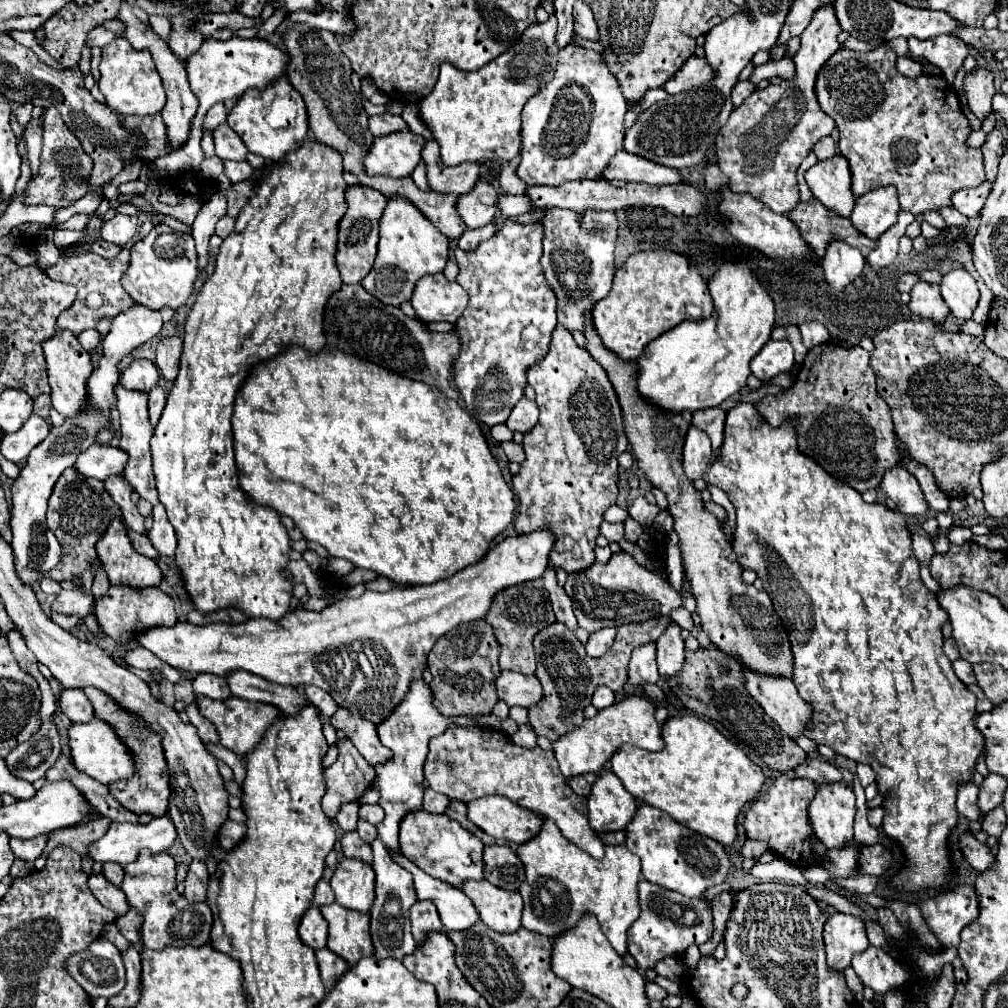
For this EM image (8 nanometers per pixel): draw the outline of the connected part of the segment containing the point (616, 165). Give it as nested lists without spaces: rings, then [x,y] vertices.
[[[618,150],[614,158],[610,158],[606,170],[600,174],[602,180],[626,180],[626,182],[646,182],[654,186],[662,184],[678,184],[678,170],[670,170],[666,166],[658,166],[646,158],[638,158],[626,150]]]

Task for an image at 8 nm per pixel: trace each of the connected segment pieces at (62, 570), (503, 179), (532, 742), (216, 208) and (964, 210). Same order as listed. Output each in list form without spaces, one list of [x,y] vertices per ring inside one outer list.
[[[64,470],[64,474],[58,478],[54,492],[50,496],[48,504],[48,528],[54,532],[62,546],[62,562],[50,570],[50,578],[54,580],[72,580],[74,576],[82,576],[84,570],[92,570],[90,560],[96,558],[94,544],[102,534],[106,532],[106,526],[110,520],[118,514],[118,506],[114,506],[114,500],[110,494],[106,494],[106,488],[100,480],[92,478],[78,478],[74,470]]]
[[[518,158],[510,160],[508,166],[502,168],[502,174],[500,174],[500,186],[510,192],[510,194],[522,194],[522,190],[526,188],[524,182],[518,182],[518,178],[514,178],[514,166],[518,166]]]
[[[520,724],[516,734],[512,734],[512,742],[518,746],[526,746],[526,748],[534,748],[536,746],[536,734],[532,730],[530,724]]]
[[[216,194],[206,206],[200,208],[194,226],[192,226],[192,236],[196,240],[196,252],[198,252],[198,274],[202,276],[208,264],[208,240],[214,234],[216,222],[226,216],[226,198],[222,194]]]
[[[982,182],[982,184],[976,186],[976,188],[956,190],[956,192],[952,194],[952,206],[954,206],[960,214],[964,214],[964,216],[968,216],[968,218],[974,218],[974,216],[980,214],[982,206],[986,204],[986,198],[988,198],[990,190],[992,190],[992,182]]]

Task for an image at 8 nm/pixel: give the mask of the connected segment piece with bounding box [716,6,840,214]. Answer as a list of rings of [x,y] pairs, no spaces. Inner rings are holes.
[[[824,6],[818,10],[800,36],[800,50],[788,54],[796,64],[794,80],[782,80],[778,86],[770,84],[764,90],[754,90],[738,108],[732,110],[716,138],[718,166],[730,178],[728,186],[734,192],[748,192],[778,214],[786,214],[798,204],[800,194],[796,170],[814,144],[820,138],[830,136],[836,128],[836,122],[822,112],[814,84],[824,62],[840,50],[840,42],[836,40],[838,32],[840,26],[834,18],[834,8]]]

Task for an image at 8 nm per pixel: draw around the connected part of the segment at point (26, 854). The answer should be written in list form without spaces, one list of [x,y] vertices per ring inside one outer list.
[[[40,834],[40,836],[34,836],[30,840],[10,838],[10,848],[12,848],[12,852],[14,852],[16,858],[22,858],[26,862],[34,862],[44,852],[48,836],[50,834]]]

